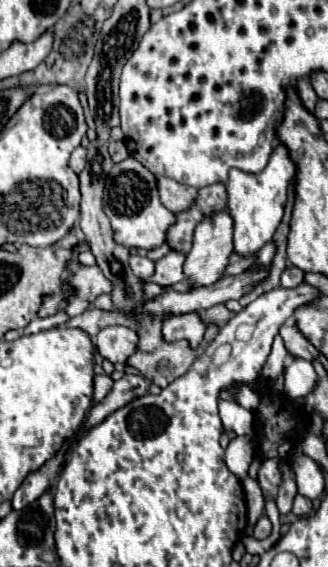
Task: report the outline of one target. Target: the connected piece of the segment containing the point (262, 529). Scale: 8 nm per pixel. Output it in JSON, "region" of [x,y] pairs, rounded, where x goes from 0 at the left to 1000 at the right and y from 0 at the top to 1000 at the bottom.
{"region":[[[799,907],[799,910],[793,910],[793,917],[787,917],[787,924],[780,924],[780,931],[774,931],[774,949],[799,952],[799,949],[811,949],[811,945],[823,942],[823,935],[829,935],[829,924],[823,924],[817,910],[811,910],[811,907]]]}

